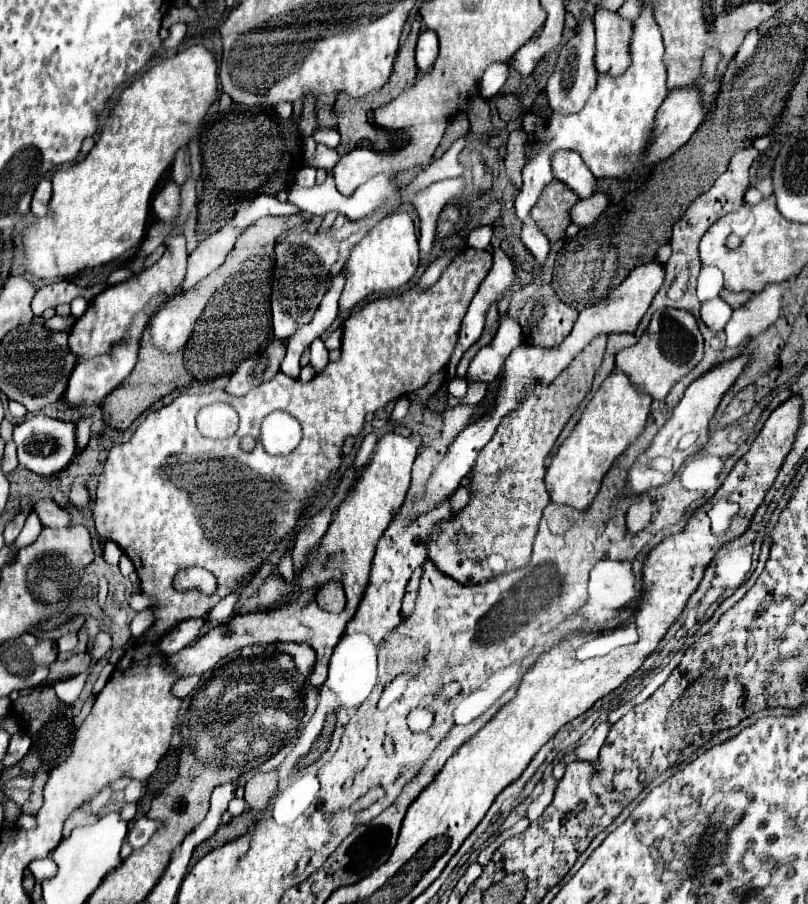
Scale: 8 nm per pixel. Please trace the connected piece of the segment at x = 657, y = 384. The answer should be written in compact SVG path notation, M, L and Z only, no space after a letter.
M665 308L657 310L651 316L651 324L637 344L621 350L615 356L615 366L627 376L631 376L631 380L635 380L635 386L645 390L651 398L663 400L669 394L671 386L679 382L689 370L693 370L701 358L703 336L699 332L695 316L687 310Z

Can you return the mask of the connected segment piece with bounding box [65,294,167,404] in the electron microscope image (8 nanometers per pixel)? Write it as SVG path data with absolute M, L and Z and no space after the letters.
M155 294L149 304L139 312L139 316L135 316L127 328L127 334L121 342L117 342L109 354L101 354L101 356L93 356L85 362L79 362L69 378L69 384L67 384L67 390L65 390L65 400L71 402L71 404L83 404L83 402L95 402L95 404L101 404L103 398L115 390L127 376L129 372L135 368L135 360L137 360L137 350L139 350L139 340L141 340L141 334L151 318L151 314L167 300L167 294Z

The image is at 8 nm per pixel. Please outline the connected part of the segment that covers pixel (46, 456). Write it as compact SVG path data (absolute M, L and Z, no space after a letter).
M35 414L27 418L19 426L15 426L15 432L13 432L19 464L39 476L51 476L51 474L61 472L77 456L77 436L75 434L77 434L77 428L73 422L63 422L57 418L43 416L43 414Z

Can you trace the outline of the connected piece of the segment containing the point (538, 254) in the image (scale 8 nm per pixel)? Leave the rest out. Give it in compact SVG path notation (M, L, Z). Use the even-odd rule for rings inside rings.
M525 224L525 246L533 254L535 262L539 266L543 266L547 260L547 254L549 254L549 240L535 224L531 224L531 226Z

